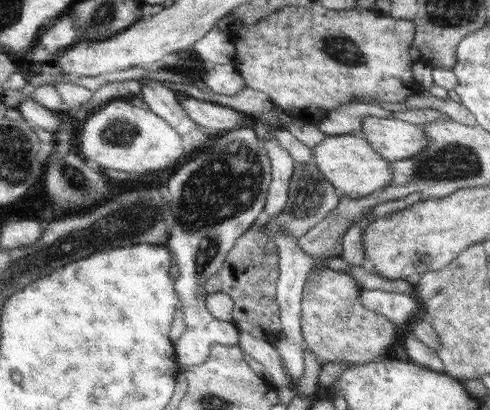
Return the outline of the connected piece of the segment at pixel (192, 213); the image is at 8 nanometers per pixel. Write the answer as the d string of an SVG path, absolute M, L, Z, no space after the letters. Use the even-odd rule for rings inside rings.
M241 127L241 129L233 129L233 131L225 131L214 133L214 138L210 142L209 146L206 146L201 153L189 153L186 157L186 161L175 167L175 171L172 174L171 178L167 181L167 187L162 187L164 193L167 196L167 201L170 202L170 211L173 213L175 218L175 223L173 223L173 228L170 230L171 233L168 234L169 239L165 243L166 249L172 254L173 261L175 265L179 268L179 276L175 278L175 284L173 284L173 289L175 289L175 295L179 299L179 306L183 307L184 317L184 333L180 335L179 339L173 343L175 347L175 355L177 357L177 363L181 364L184 367L192 365L201 365L209 357L210 347L213 344L221 345L235 345L239 346L240 332L237 330L234 324L227 321L220 321L211 315L211 312L207 309L206 306L206 297L207 290L203 283L207 283L213 275L221 269L223 263L227 261L229 253L233 250L233 247L236 244L237 238L241 236L247 229L250 229L252 225L258 220L262 219L263 207L266 203L266 196L268 193L268 188L271 183L271 161L269 161L269 155L264 148L263 142L260 139L260 134L258 130L253 130L249 127Z

